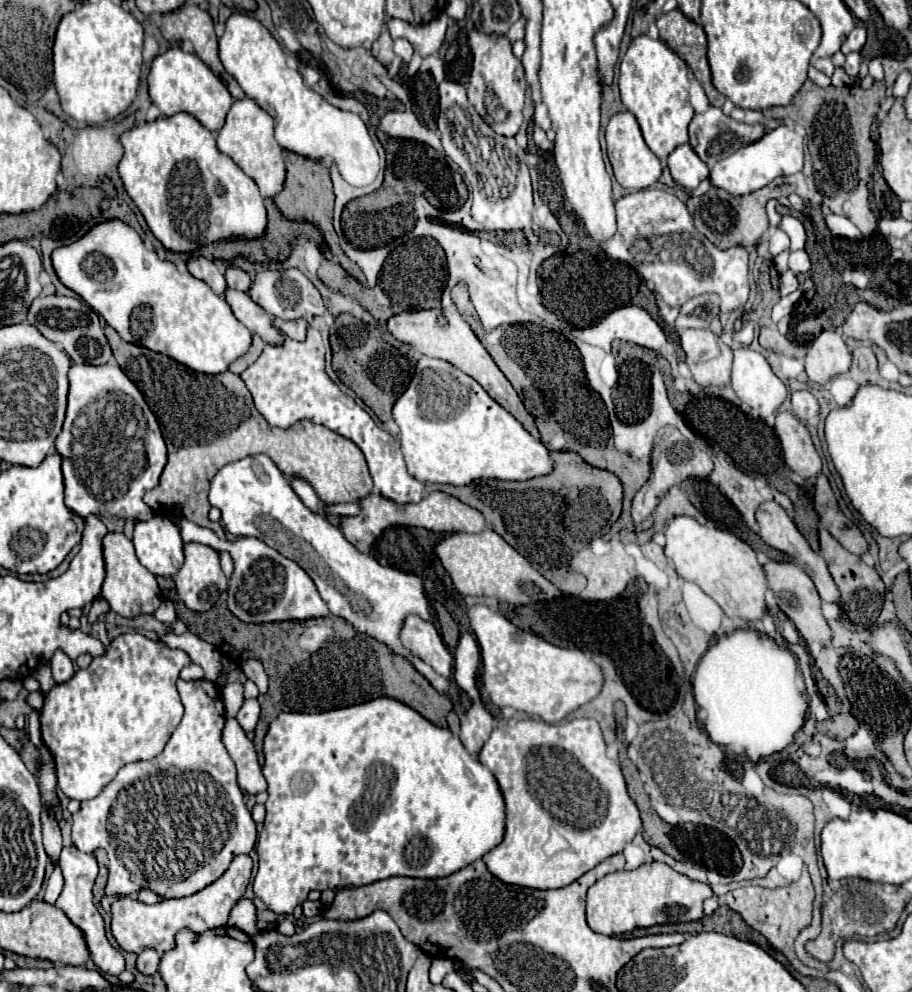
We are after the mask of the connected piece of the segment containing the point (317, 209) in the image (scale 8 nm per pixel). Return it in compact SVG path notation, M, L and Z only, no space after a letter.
M285 152L285 164L287 164L287 180L285 180L285 188L281 194L275 196L275 206L283 212L283 216L287 220L297 220L297 222L311 222L315 224L327 246L331 248L331 252L339 258L339 264L345 268L347 274L351 274L355 280L359 280L363 286L367 286L367 280L361 272L361 268L357 268L357 264L353 264L343 252L341 252L341 246L339 246L339 240L337 240L337 234L333 230L333 224L331 224L331 218L333 218L333 200L335 200L335 194L333 194L333 186L331 186L331 178L329 178L329 168L323 160L309 160L309 158L303 158L299 154L293 154L293 152Z

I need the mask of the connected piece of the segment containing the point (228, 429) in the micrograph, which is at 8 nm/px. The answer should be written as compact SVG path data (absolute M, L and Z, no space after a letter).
M103 322L103 328L109 338L115 360L119 362L123 372L131 378L131 382L135 382L139 386L139 390L143 392L149 408L153 410L153 414L157 416L157 420L161 424L165 444L169 448L169 462L161 474L161 484L157 488L153 488L153 492L145 494L145 504L149 504L149 508L157 516L165 516L165 518L167 516L185 516L199 526L211 528L219 538L225 538L223 526L219 522L211 522L207 518L209 508L211 508L211 504L207 500L209 482L217 474L217 470L223 468L225 464L237 462L237 460L253 456L253 454L267 454L275 462L275 466L283 472L283 476L287 476L287 478L299 476L299 478L307 480L311 484L311 488L315 490L315 494L319 496L319 500L329 506L341 504L341 502L359 502L373 492L373 480L369 476L363 452L351 440L345 440L337 432L333 432L325 426L313 424L309 420L301 420L293 428L285 428L285 430L273 428L257 412L245 382L237 374L225 372L225 374L217 374L217 376L205 376L205 374L191 372L189 368L185 368L183 364L177 364L175 360L161 358L161 356L151 354L147 348L127 344L105 322Z

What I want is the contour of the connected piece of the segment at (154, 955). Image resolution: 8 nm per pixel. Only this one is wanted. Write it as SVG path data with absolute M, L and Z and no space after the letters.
M145 950L137 958L137 968L139 968L141 974L155 974L157 972L157 966L159 966L159 960L161 960L161 954L159 952Z

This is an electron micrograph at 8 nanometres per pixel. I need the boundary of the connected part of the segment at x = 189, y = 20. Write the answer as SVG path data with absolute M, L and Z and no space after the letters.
M185 4L183 8L179 8L175 12L163 14L161 32L167 42L189 40L195 48L195 54L225 82L231 96L235 100L245 98L239 84L233 80L231 74L225 72L221 60L219 60L219 46L217 46L217 36L213 30L213 20L205 10L197 8L195 4Z

